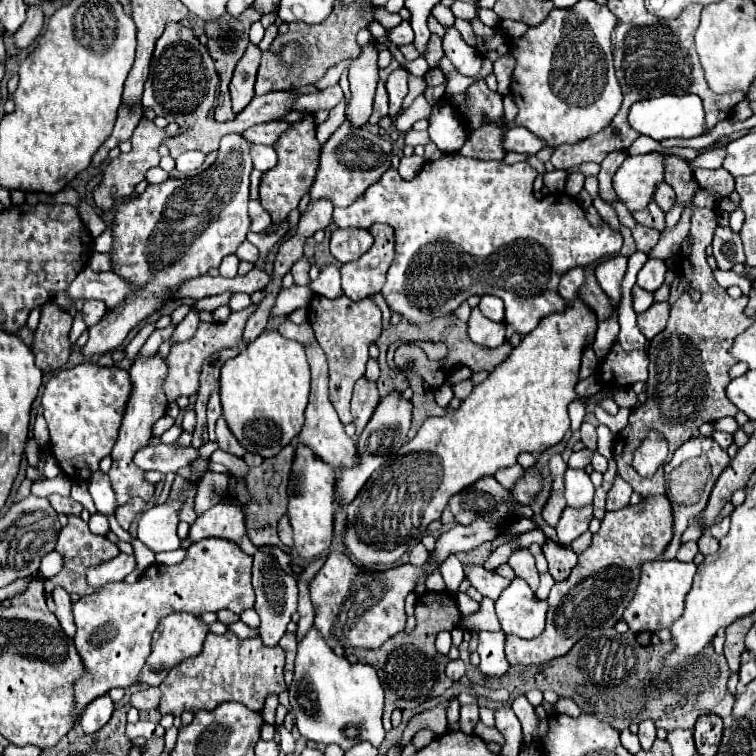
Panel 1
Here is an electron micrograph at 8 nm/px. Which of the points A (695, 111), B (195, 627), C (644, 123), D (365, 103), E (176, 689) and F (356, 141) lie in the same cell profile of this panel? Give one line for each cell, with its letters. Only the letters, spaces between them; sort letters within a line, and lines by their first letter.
A C
B
D
E
F

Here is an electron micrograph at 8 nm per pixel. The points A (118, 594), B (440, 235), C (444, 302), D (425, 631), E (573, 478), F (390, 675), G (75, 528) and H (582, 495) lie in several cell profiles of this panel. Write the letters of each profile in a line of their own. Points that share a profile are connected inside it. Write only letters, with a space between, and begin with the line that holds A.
A
B C
D F
E H
G

